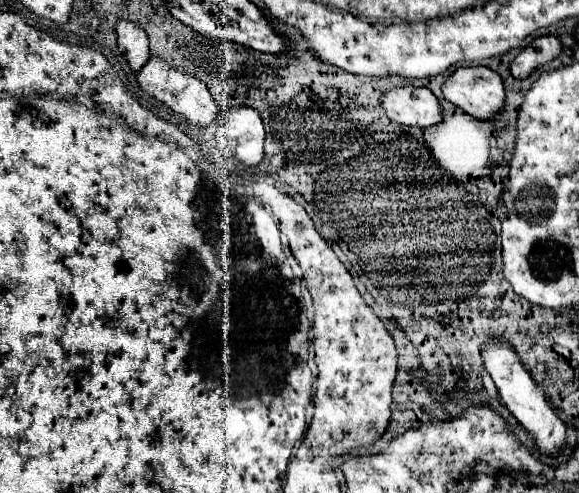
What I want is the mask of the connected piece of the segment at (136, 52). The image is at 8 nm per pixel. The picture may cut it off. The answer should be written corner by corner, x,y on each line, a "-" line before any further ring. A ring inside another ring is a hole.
119,20
117,22
117,44
119,50
127,56
131,68
135,72
139,72
139,68
149,60
149,40
147,40
147,32
141,30
139,26
135,26
129,20

